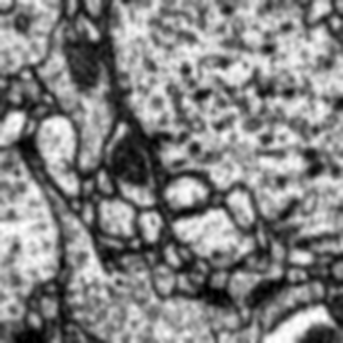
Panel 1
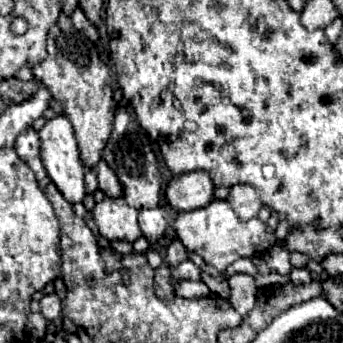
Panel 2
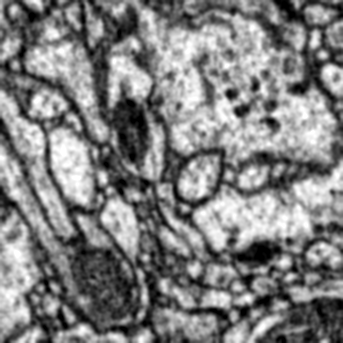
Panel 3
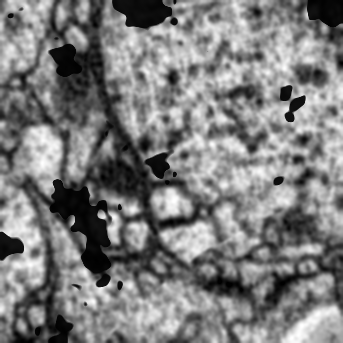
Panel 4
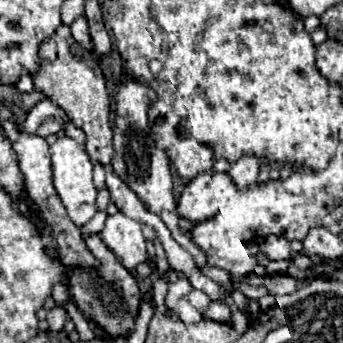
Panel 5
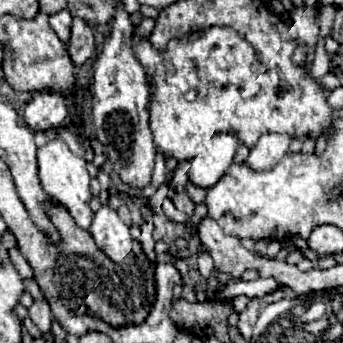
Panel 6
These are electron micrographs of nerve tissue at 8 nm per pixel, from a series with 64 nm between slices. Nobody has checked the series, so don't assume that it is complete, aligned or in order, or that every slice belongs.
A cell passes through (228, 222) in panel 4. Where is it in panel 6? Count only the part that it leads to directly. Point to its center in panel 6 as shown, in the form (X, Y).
(271, 149)

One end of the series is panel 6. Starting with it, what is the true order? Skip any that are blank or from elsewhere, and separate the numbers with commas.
6, 3, 5, 2, 1, 4

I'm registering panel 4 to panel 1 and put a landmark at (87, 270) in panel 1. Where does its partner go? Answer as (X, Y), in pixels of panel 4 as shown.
(75, 278)

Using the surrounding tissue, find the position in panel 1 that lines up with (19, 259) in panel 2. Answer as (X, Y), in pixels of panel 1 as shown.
(19, 259)

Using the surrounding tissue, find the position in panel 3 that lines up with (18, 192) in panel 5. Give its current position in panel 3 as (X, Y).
(13, 177)

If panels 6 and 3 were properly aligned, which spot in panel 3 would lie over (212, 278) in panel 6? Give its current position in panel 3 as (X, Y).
(202, 291)

